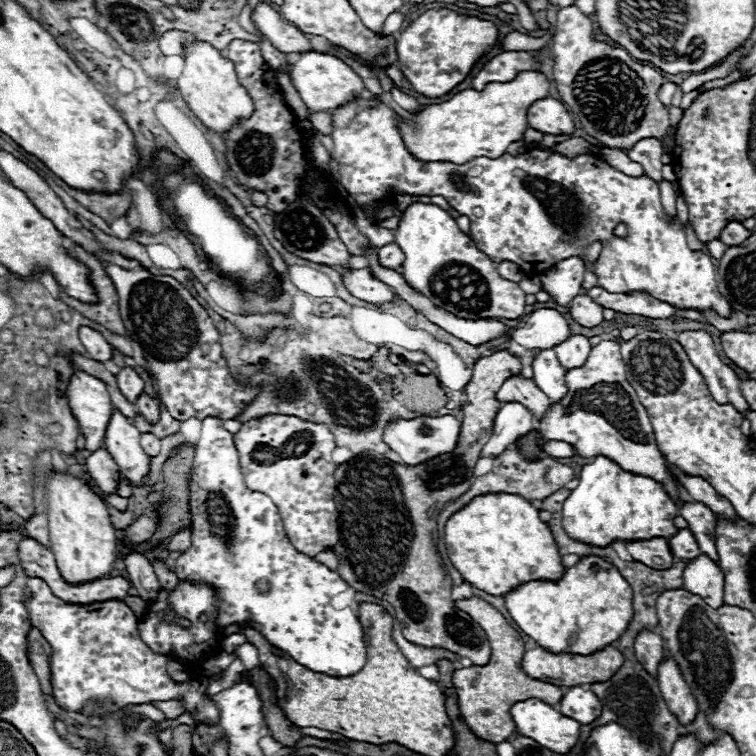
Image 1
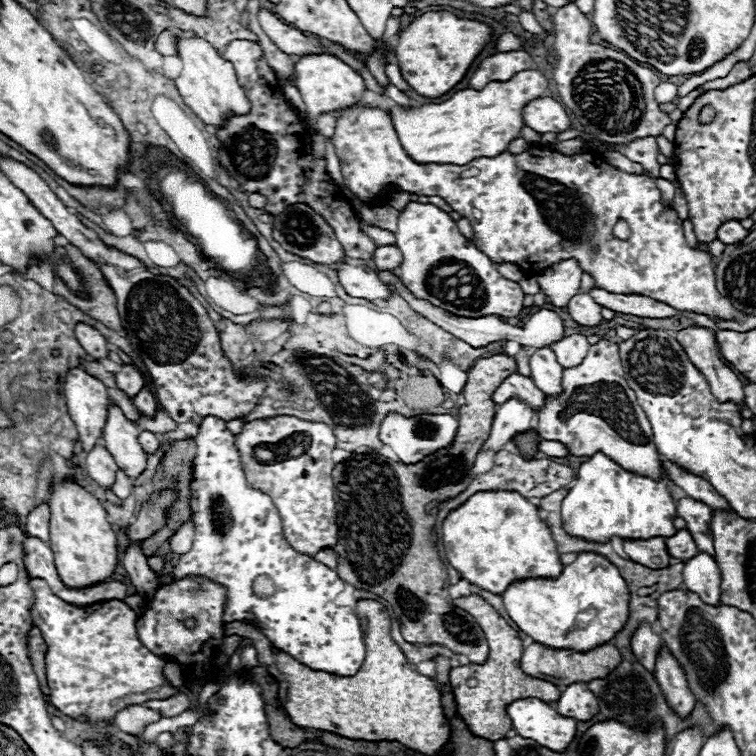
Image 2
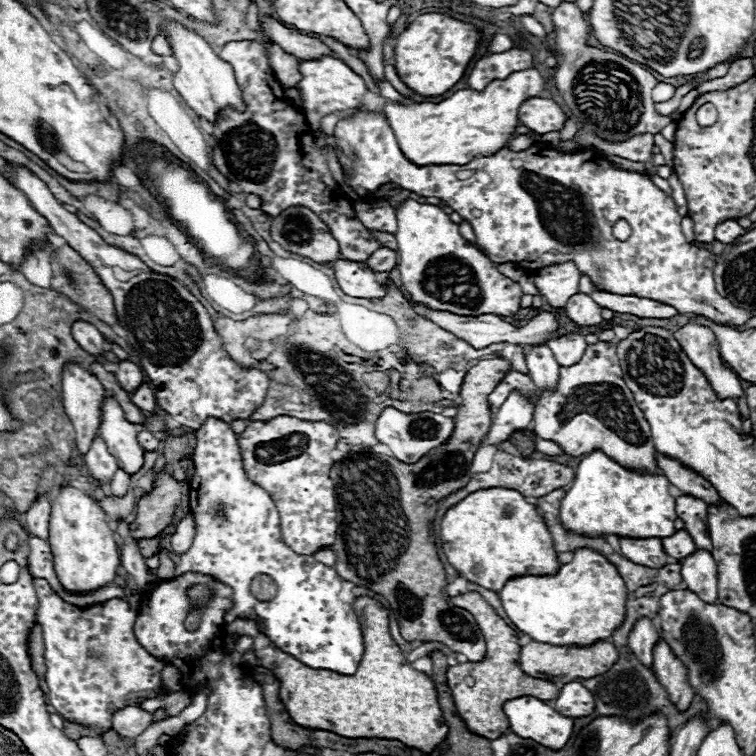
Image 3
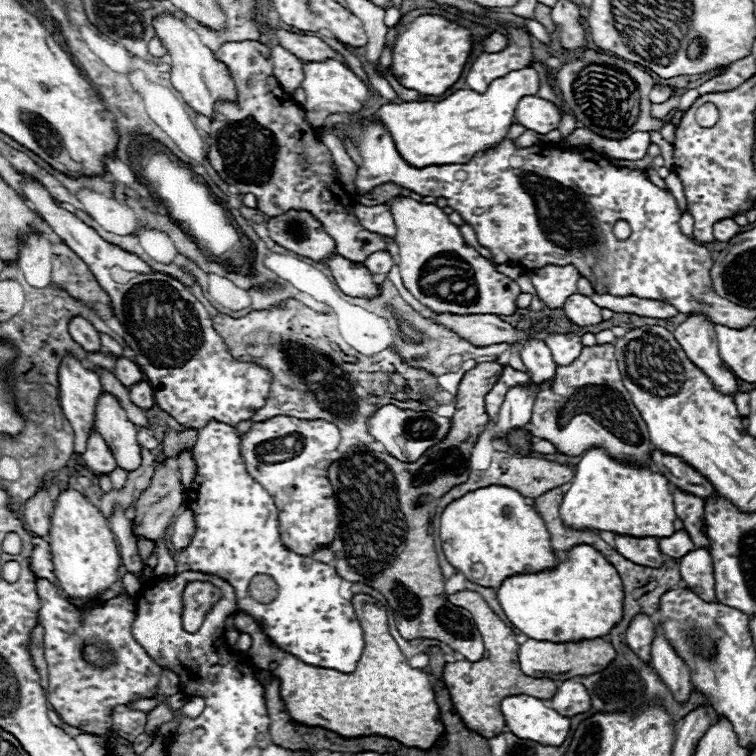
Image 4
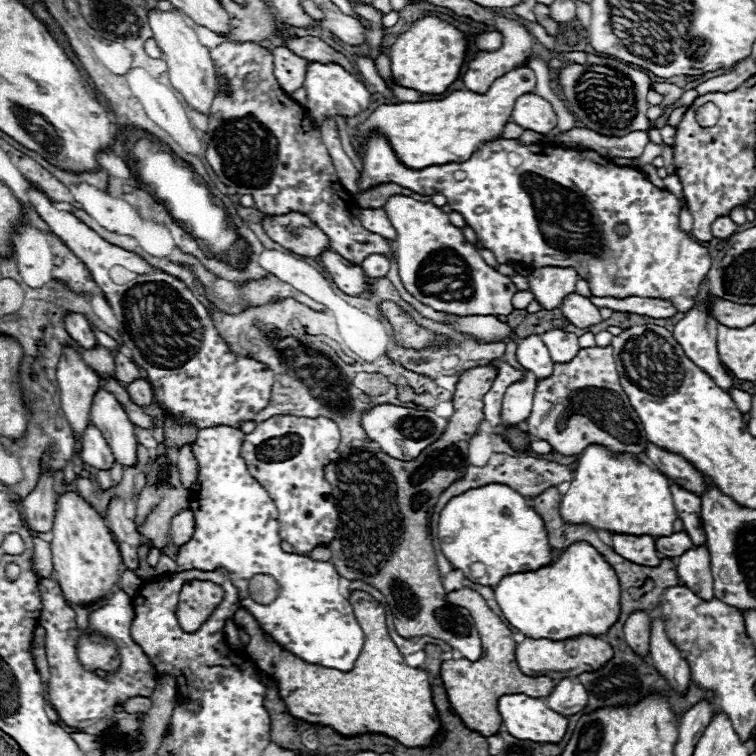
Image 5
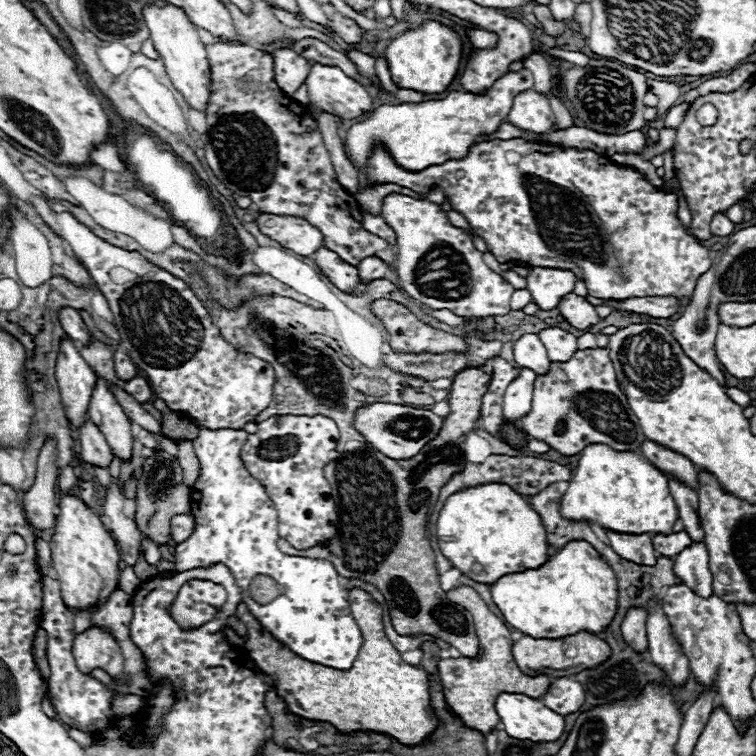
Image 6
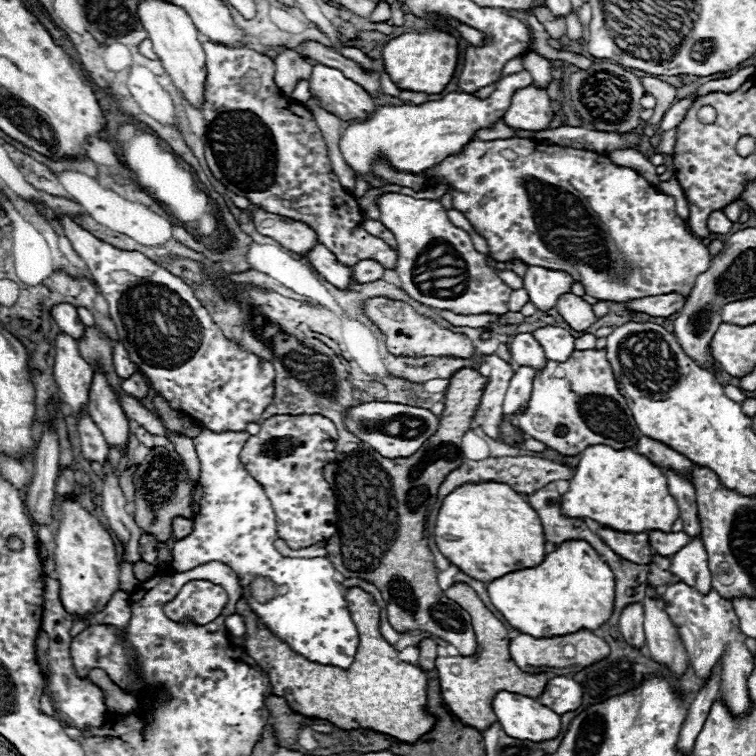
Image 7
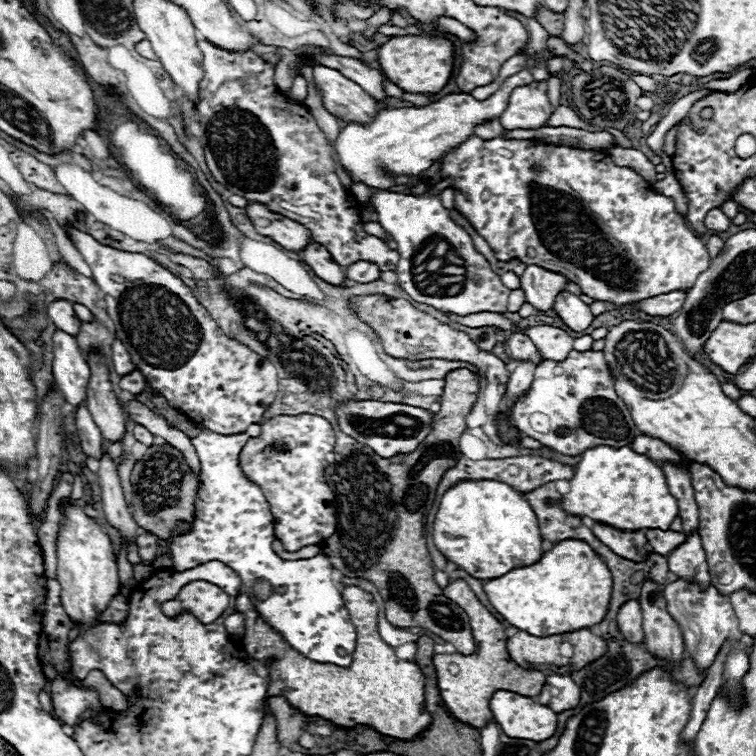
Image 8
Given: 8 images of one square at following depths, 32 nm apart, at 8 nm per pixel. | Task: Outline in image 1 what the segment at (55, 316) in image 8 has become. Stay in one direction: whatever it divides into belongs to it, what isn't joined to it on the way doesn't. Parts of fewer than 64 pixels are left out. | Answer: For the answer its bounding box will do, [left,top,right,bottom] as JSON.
[78,326,112,362]

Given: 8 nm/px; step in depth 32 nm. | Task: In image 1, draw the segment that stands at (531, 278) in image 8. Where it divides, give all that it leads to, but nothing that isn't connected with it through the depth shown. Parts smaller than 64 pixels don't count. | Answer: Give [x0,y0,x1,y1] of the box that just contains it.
[538,258,586,306]

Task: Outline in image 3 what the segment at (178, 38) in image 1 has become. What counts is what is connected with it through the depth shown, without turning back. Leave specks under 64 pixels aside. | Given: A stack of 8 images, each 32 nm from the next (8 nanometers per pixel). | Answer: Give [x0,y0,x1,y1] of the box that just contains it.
[152,36,172,56]

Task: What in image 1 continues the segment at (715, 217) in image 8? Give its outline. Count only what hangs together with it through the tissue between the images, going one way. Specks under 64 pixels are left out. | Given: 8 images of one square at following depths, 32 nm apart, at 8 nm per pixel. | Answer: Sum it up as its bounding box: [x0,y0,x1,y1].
[720,222,752,246]

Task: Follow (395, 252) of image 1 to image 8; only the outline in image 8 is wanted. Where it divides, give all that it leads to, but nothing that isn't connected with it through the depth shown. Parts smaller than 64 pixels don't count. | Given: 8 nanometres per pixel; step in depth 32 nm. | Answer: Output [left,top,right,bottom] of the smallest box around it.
[344,262,380,284]

